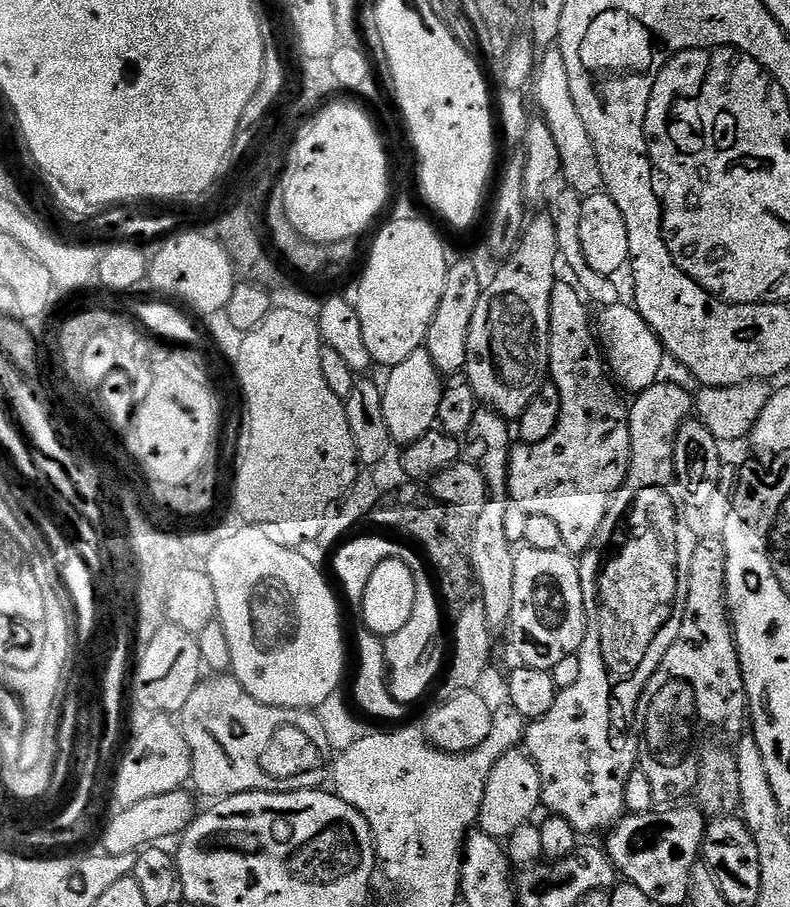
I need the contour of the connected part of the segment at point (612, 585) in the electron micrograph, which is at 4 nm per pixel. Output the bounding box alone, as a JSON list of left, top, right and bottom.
[522,383,698,834]

